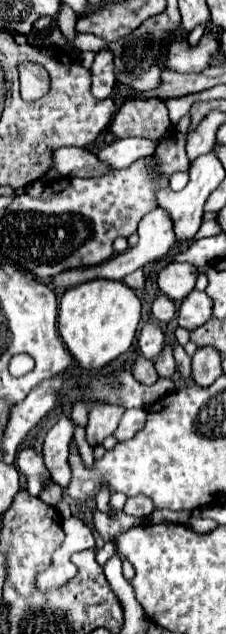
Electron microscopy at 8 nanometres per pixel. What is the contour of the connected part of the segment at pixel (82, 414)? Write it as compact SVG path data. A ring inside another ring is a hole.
M80 400L80 402L76 402L72 406L72 420L74 420L76 426L86 426L86 422L88 422L88 406L86 406L84 400Z

